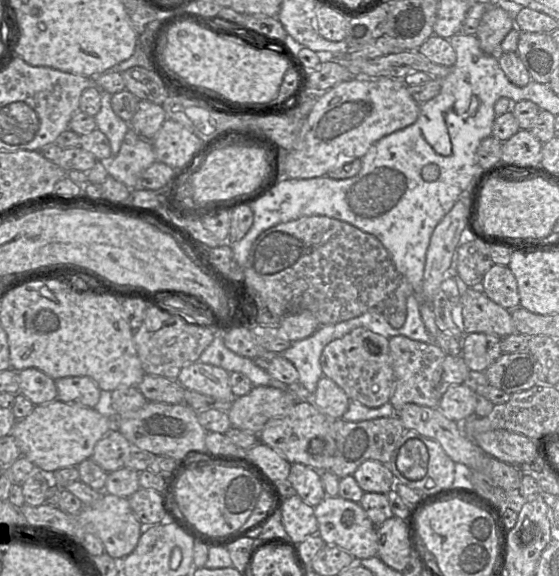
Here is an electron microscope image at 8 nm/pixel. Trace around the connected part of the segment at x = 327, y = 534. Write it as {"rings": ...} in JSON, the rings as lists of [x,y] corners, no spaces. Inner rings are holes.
{"rings":[[[326,496],[314,507],[318,522],[318,534],[326,545],[336,545],[351,554],[355,560],[377,556],[376,526],[367,516],[360,503],[340,496]]]}

